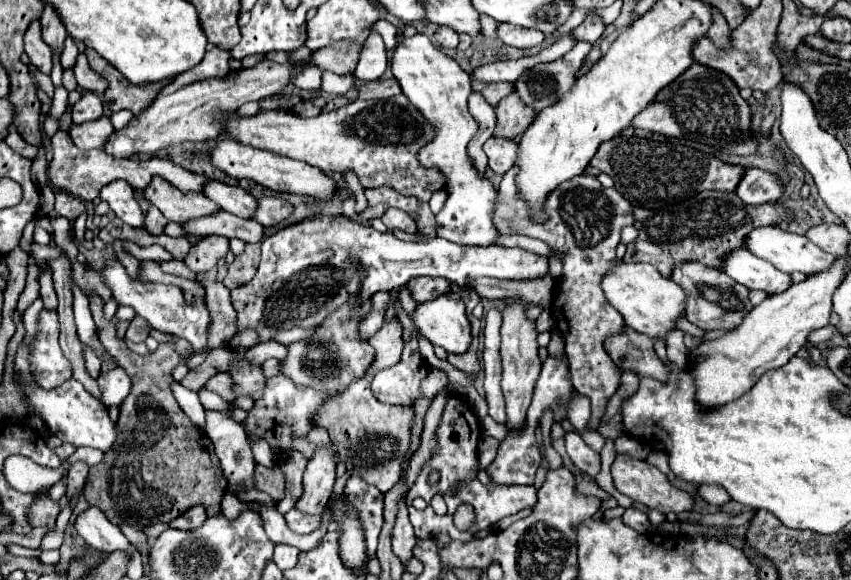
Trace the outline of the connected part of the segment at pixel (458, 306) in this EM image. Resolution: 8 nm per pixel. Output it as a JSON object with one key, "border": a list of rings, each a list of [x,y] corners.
{"border":[[[454,291],[418,303],[410,317],[422,337],[432,345],[444,347],[448,353],[464,353],[472,341],[464,301]]]}

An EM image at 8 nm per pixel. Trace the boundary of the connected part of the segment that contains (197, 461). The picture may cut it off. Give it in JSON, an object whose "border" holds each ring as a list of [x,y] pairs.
{"border":[[[98,297],[90,299],[90,311],[98,327],[100,343],[110,355],[114,355],[118,365],[126,369],[134,385],[120,407],[120,441],[116,441],[116,445],[104,453],[104,459],[88,473],[84,487],[88,503],[102,509],[110,523],[118,527],[130,525],[140,531],[148,525],[170,523],[178,513],[184,513],[194,505],[202,505],[208,517],[218,515],[220,501],[228,487],[220,469],[220,461],[212,449],[210,439],[194,429],[170,389],[174,383],[172,369],[178,363],[186,363],[192,353],[182,357],[176,351],[176,345],[166,341],[146,357],[136,355],[122,339],[116,337],[114,323],[104,321],[102,307],[104,303]]]}

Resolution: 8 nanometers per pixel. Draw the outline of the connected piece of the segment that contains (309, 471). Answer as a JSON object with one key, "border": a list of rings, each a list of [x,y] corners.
{"border":[[[318,447],[308,461],[304,471],[304,493],[296,503],[302,513],[320,515],[332,495],[332,485],[336,481],[336,447]]]}

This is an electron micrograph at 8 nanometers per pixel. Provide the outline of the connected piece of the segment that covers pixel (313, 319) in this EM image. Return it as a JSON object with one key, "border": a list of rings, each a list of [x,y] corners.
{"border":[[[316,215],[284,227],[262,241],[262,261],[254,279],[232,289],[238,315],[238,333],[254,329],[262,341],[272,341],[278,331],[316,327],[328,313],[354,301],[352,317],[362,303],[378,291],[400,289],[408,279],[430,275],[468,287],[468,279],[532,279],[548,271],[548,259],[520,247],[462,247],[440,237],[424,243],[398,239],[392,231],[376,231],[346,215]]]}

